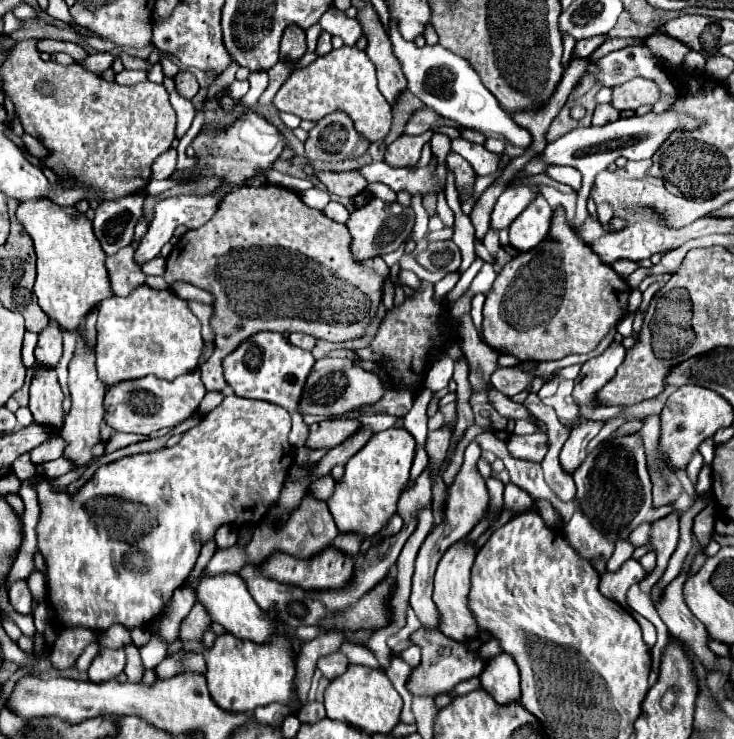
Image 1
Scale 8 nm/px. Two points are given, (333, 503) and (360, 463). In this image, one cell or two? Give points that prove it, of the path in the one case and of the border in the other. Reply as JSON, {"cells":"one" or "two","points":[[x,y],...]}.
{"cells":"one","points":[[351,484]]}

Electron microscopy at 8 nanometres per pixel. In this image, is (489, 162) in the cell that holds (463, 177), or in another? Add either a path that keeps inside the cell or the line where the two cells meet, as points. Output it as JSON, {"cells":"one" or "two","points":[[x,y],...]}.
{"cells":"two","points":[[452,150],[459,153],[472,165],[473,172],[476,172],[477,176]]}

